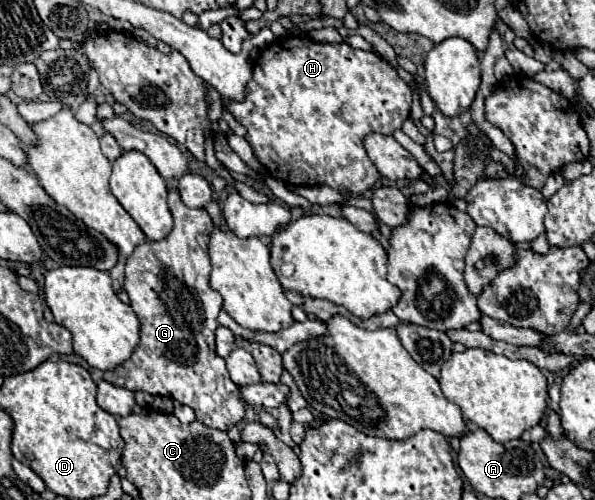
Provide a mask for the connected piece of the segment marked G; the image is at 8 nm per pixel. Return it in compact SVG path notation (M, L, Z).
M175 187L169 189L169 211L173 215L173 231L161 241L145 241L137 245L133 255L125 265L125 291L131 299L131 307L139 319L141 339L131 357L117 365L113 371L105 371L105 381L113 385L125 385L131 391L143 389L153 395L171 397L183 405L189 405L197 421L207 427L227 431L231 425L239 423L245 417L245 403L237 397L237 385L229 379L225 361L215 353L215 329L217 315L221 311L221 295L209 287L209 257L207 243L209 233L213 231L213 221L205 209L189 209Z

